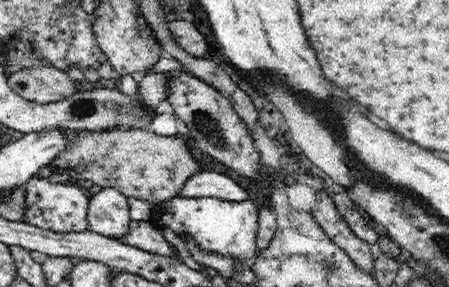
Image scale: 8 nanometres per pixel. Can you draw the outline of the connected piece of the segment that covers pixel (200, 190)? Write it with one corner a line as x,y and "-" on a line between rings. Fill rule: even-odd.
208,169
203,171
203,173
193,175
183,185
179,195
183,197
216,197
236,202
250,199
243,187
239,186
227,174
214,169

